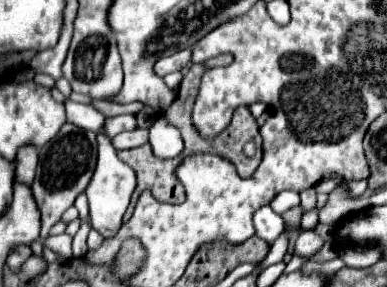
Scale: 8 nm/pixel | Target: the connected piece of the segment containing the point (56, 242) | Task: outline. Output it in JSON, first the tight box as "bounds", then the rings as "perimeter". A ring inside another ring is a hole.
{"bounds":[42,233,72,263],"perimeter":[[[66,233],[50,236],[42,241],[42,245],[55,251],[59,255],[60,263],[66,263],[72,258],[72,237]]]}

